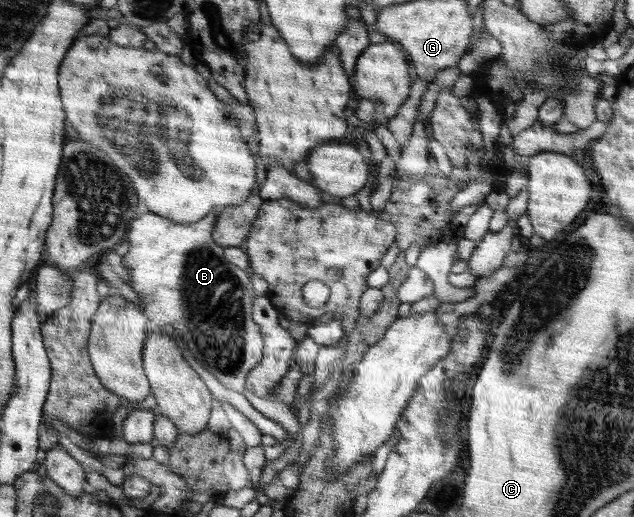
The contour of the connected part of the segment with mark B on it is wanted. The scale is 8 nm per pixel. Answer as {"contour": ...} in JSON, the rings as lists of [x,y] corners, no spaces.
{"contour":[[[218,211],[210,212],[206,217],[203,217],[200,221],[196,223],[191,223],[192,225],[178,225],[175,221],[170,221],[165,217],[159,216],[157,213],[144,213],[131,221],[131,227],[127,232],[128,243],[130,244],[128,253],[122,257],[124,265],[126,265],[126,269],[130,271],[130,286],[136,293],[138,293],[138,297],[142,299],[142,305],[138,305],[138,307],[144,307],[144,313],[147,315],[149,319],[149,330],[162,332],[162,327],[168,327],[168,325],[172,325],[174,329],[178,329],[180,333],[182,333],[182,339],[186,341],[186,347],[188,347],[188,351],[192,353],[193,357],[198,359],[198,363],[202,363],[202,367],[208,371],[208,373],[212,373],[220,383],[229,390],[243,393],[245,390],[245,381],[250,373],[251,369],[254,369],[262,359],[264,342],[263,335],[261,329],[252,321],[253,315],[253,301],[255,298],[255,294],[253,291],[252,284],[250,282],[251,275],[249,270],[240,269],[232,265],[230,262],[225,260],[224,250],[221,248],[212,238],[212,232],[214,232],[214,226],[216,226],[217,222],[217,214]]]}

